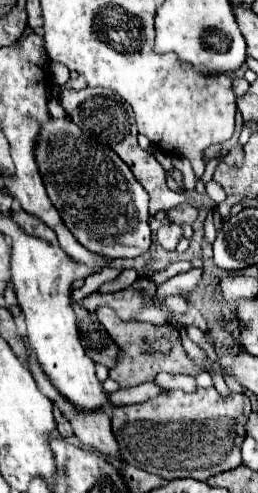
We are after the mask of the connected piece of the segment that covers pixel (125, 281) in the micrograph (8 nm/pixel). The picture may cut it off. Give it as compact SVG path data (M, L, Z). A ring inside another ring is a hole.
M127 268L127 270L123 270L115 280L101 284L97 292L103 294L103 292L117 292L117 290L123 290L123 288L131 286L131 284L135 282L135 278L137 278L137 270L135 270L135 268Z

